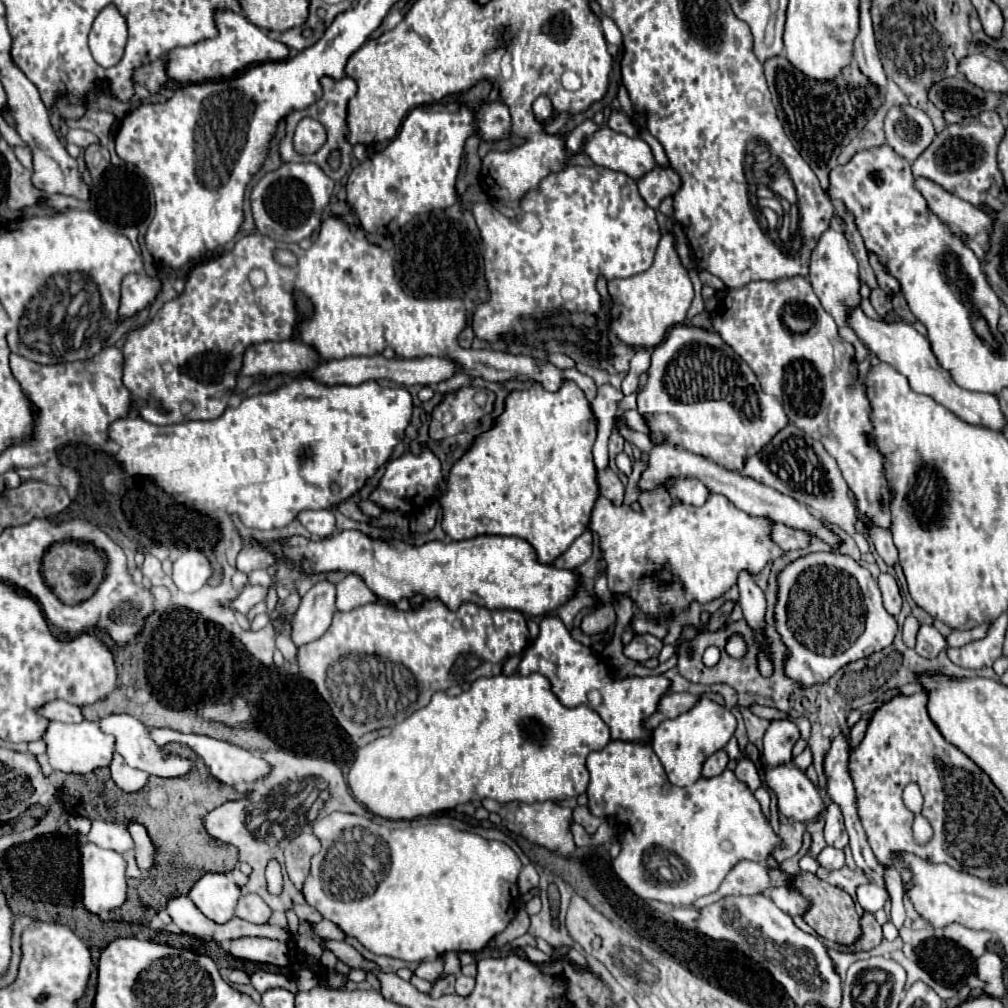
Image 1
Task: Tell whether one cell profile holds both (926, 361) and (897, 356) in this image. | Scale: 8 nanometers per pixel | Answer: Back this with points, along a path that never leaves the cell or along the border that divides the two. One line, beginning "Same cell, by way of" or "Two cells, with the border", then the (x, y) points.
Same cell, by way of (912, 351)

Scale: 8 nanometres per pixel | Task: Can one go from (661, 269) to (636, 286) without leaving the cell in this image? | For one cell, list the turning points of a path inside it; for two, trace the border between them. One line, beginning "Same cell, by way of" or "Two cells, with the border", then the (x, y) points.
Same cell, by way of (647, 276)

